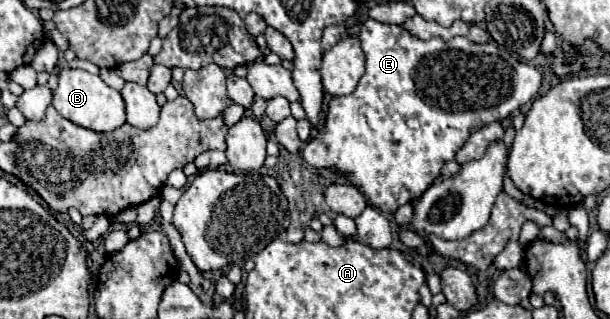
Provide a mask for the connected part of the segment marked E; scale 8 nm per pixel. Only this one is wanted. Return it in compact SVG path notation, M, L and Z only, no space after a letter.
M368 18L366 22L360 24L360 44L362 44L362 50L364 50L364 56L366 56L366 72L364 76L360 78L360 84L358 88L348 94L348 96L338 96L338 98L332 98L330 102L330 108L326 112L326 130L322 134L318 134L316 138L312 138L302 156L304 160L314 166L314 168L328 168L328 170L340 170L352 184L358 184L366 198L370 198L370 202L380 208L382 212L396 212L402 204L408 204L412 202L414 198L422 196L422 192L440 176L440 168L444 162L448 160L454 160L454 154L456 154L456 148L460 148L460 144L464 144L464 140L468 140L470 132L476 130L476 128L482 128L484 124L490 124L490 122L498 122L498 120L504 120L506 116L510 116L514 110L518 110L520 106L524 106L528 100L534 98L534 94L538 92L540 88L540 80L542 80L542 74L530 66L530 64L524 64L520 60L516 60L504 46L496 44L496 42L488 42L488 44L476 44L464 36L456 36L448 42L444 42L442 38L434 36L430 40L422 40L414 34L410 34L408 30L404 30L402 26L390 26L390 24L382 24L382 22L376 22L372 18Z

